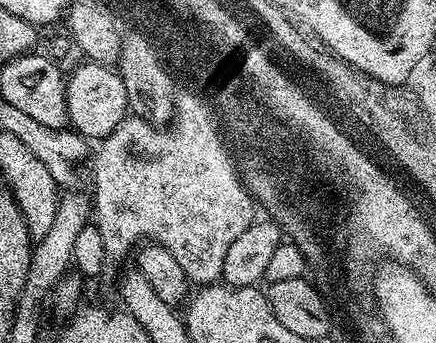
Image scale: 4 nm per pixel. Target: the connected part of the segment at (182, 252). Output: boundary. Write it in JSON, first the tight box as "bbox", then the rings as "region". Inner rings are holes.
{"bbox":[92,92,258,286],"region":[[[192,92],[186,93],[185,96],[184,93],[177,95],[175,120],[171,127],[157,126],[151,124],[148,120],[142,119],[141,116],[129,115],[105,140],[99,141],[97,148],[100,149],[97,150],[96,161],[92,164],[92,180],[96,183],[96,192],[94,191],[94,223],[96,229],[102,234],[102,242],[106,242],[108,260],[114,262],[114,260],[122,259],[128,251],[129,255],[141,242],[161,244],[163,248],[170,250],[170,254],[174,254],[174,258],[182,266],[185,277],[193,285],[207,286],[217,283],[224,275],[226,250],[230,250],[230,245],[233,242],[238,242],[239,236],[246,234],[246,230],[257,219],[258,205],[253,200],[251,193],[244,187],[244,181],[238,171],[237,161],[234,159],[225,137],[222,135],[220,123],[217,120],[216,113],[213,111],[213,105],[208,100],[206,102],[202,97],[195,96]]]}

